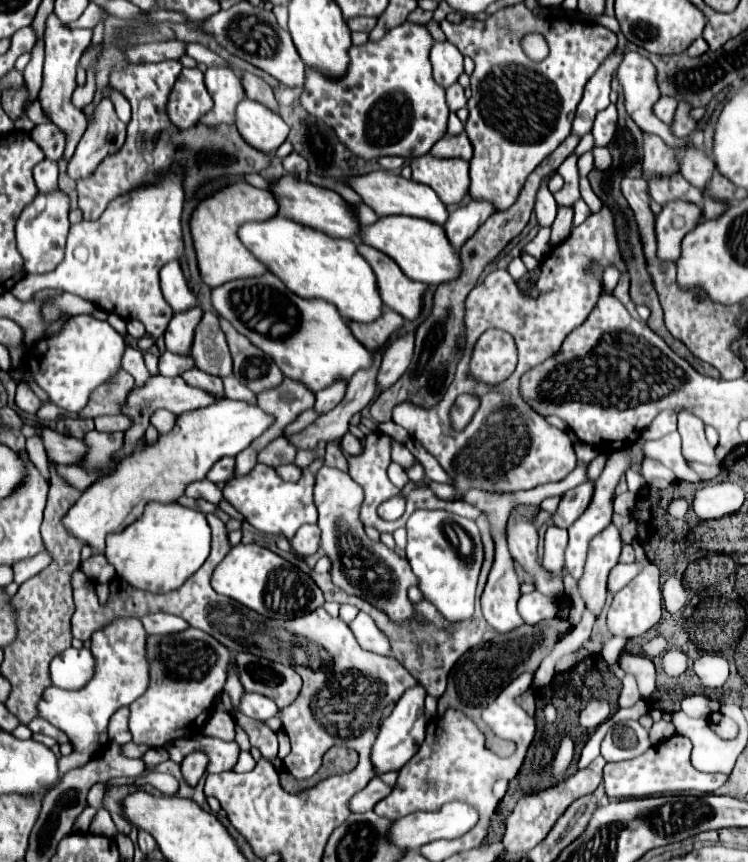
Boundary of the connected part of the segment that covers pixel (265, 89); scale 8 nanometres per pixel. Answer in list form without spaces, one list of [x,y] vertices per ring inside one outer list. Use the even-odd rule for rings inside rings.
[[[244,73],[242,85],[246,89],[246,97],[248,99],[254,99],[254,101],[266,105],[268,109],[272,109],[274,113],[278,113],[278,103],[274,99],[274,93],[272,93],[272,89],[270,89],[268,83],[264,83],[260,77],[256,77],[252,73]]]

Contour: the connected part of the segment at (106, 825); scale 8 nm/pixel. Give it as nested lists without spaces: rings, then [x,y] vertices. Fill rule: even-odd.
[[[98,809],[96,815],[94,815],[94,821],[90,823],[90,833],[106,835],[106,837],[116,837],[120,831],[116,829],[110,813],[106,809]]]

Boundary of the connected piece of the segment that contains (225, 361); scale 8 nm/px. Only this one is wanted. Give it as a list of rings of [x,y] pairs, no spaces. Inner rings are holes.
[[[200,321],[192,345],[192,357],[194,367],[204,373],[216,377],[228,377],[232,373],[232,357],[218,321]]]

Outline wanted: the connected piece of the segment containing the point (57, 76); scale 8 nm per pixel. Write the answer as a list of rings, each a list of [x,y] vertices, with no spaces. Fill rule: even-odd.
[[[52,13],[48,17],[48,23],[46,23],[44,41],[46,41],[44,83],[42,83],[42,89],[40,89],[38,99],[42,103],[42,109],[48,113],[50,121],[64,131],[64,135],[66,135],[66,151],[64,151],[64,157],[70,159],[74,155],[74,151],[76,151],[76,145],[78,145],[78,141],[80,141],[86,125],[88,125],[84,113],[70,103],[70,97],[72,97],[72,91],[74,91],[74,69],[78,65],[78,59],[80,59],[84,47],[88,47],[92,43],[92,29],[68,29]]]

